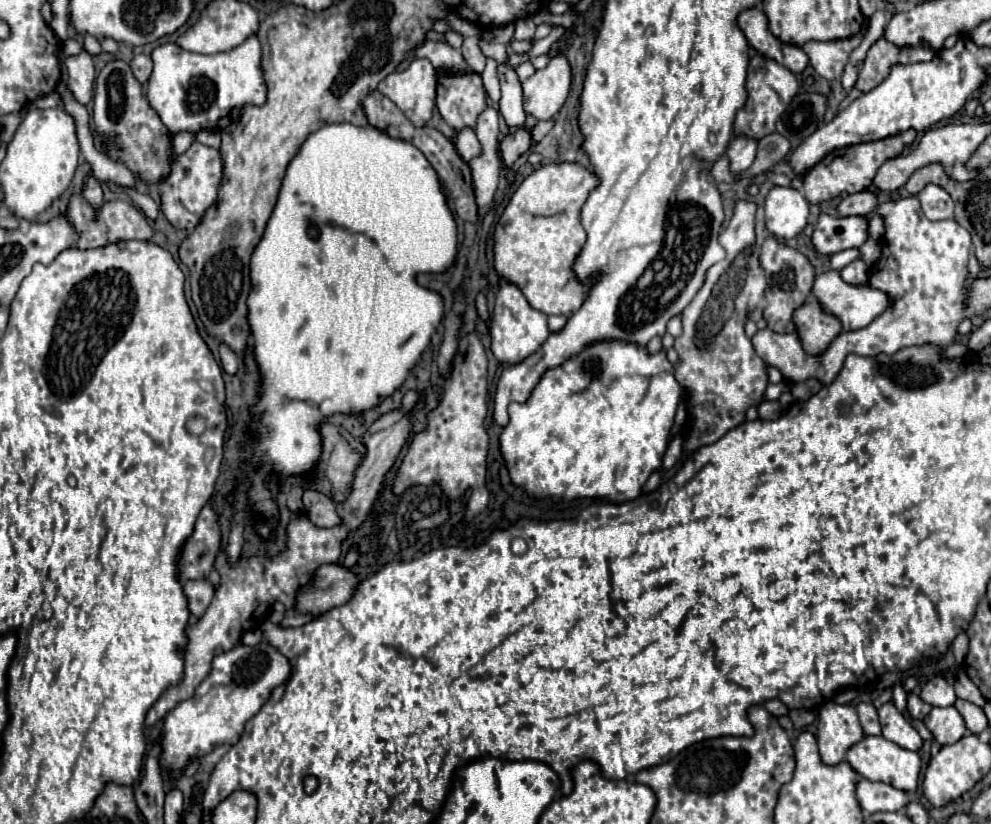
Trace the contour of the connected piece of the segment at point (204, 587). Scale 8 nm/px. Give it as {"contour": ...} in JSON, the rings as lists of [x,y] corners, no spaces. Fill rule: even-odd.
{"contour":[[[203,579],[203,581],[187,581],[183,589],[189,599],[189,611],[201,617],[213,599],[215,587],[209,583],[209,579]]]}

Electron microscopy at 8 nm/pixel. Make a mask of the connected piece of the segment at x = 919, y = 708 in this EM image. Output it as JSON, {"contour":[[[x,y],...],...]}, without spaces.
{"contour":[[[909,695],[909,701],[907,701],[907,709],[909,709],[909,715],[913,719],[925,719],[925,715],[931,711],[931,707],[927,703],[923,703],[917,695]]]}

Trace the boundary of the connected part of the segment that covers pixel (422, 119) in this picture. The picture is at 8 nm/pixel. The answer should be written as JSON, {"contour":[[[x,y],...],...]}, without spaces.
{"contour":[[[413,59],[403,71],[387,75],[379,83],[379,91],[387,95],[413,125],[427,125],[435,109],[435,89],[437,71],[427,59]]]}

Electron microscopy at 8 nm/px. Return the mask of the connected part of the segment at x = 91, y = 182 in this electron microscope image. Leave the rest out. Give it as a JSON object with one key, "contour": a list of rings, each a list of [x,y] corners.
{"contour":[[[89,177],[87,179],[87,185],[83,189],[83,195],[85,199],[91,203],[91,205],[101,205],[103,203],[103,191],[101,191],[101,183],[95,179],[95,177]]]}

